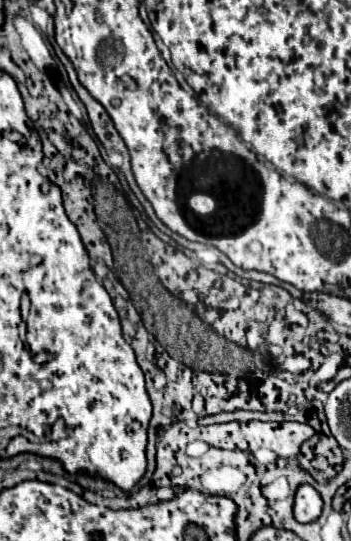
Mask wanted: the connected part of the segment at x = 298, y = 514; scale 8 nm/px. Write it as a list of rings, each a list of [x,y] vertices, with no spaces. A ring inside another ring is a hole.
[[[299,485],[295,493],[295,505],[293,513],[299,523],[311,523],[321,515],[321,495],[311,485]]]

